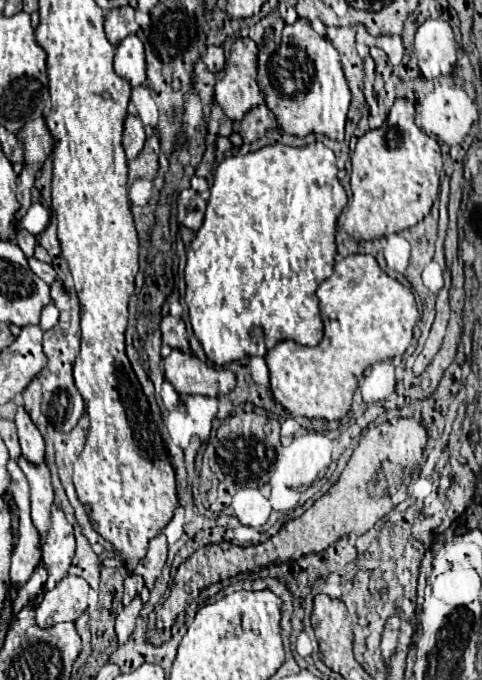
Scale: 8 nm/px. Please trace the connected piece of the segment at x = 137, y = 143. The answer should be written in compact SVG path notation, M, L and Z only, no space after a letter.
M126 116L126 122L124 122L124 140L122 140L126 158L134 160L142 152L144 142L146 142L146 134L144 134L144 126L142 126L140 118L138 116Z

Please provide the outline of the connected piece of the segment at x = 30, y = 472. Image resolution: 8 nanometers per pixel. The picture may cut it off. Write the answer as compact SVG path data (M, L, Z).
M24 458L18 460L18 466L22 468L22 472L28 478L30 494L32 494L30 496L30 500L32 500L32 522L44 540L46 532L50 528L50 506L54 500L54 492L52 492L52 484L50 484L50 470L48 470L46 462L40 466L32 466Z

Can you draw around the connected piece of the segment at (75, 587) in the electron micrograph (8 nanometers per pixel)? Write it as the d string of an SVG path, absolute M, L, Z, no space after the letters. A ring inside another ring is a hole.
M66 574L50 592L44 594L36 608L36 624L50 628L58 622L76 622L88 606L88 582L80 576Z

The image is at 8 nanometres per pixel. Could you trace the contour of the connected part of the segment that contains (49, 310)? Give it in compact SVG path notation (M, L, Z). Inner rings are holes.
M54 304L44 306L44 310L42 310L42 318L40 318L40 328L46 332L46 330L54 328L56 322L58 322L58 310L56 310L56 306L54 306Z

